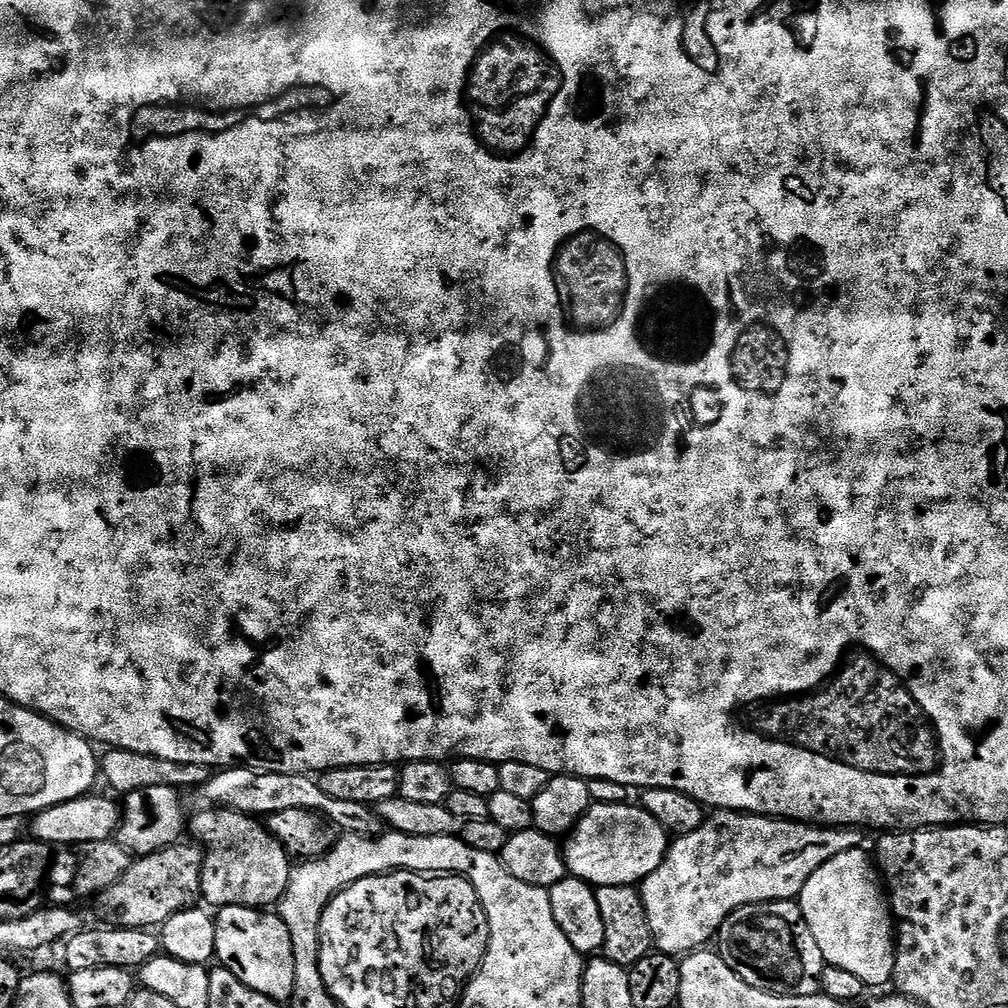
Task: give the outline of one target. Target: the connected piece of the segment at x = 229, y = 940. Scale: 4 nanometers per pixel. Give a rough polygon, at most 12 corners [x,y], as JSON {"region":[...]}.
{"region":[[272,910],[215,913],[219,967],[277,1002],[296,994],[294,946]]}

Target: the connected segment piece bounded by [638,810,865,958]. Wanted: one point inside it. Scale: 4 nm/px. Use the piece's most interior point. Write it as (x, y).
(735, 858)

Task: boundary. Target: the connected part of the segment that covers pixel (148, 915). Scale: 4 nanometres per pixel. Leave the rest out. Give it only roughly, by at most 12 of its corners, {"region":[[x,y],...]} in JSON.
{"region":[[204,849],[133,859],[96,898],[122,928],[159,929],[201,899]]}

